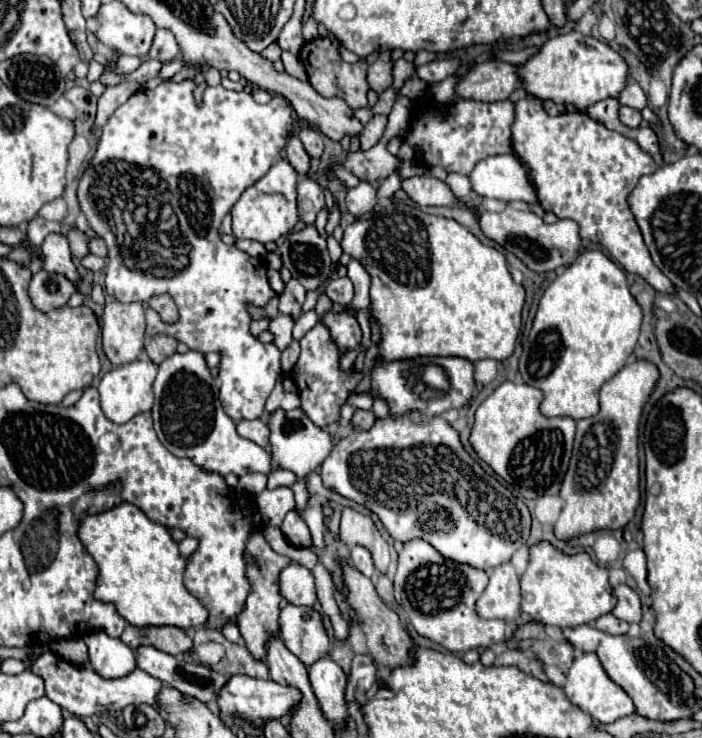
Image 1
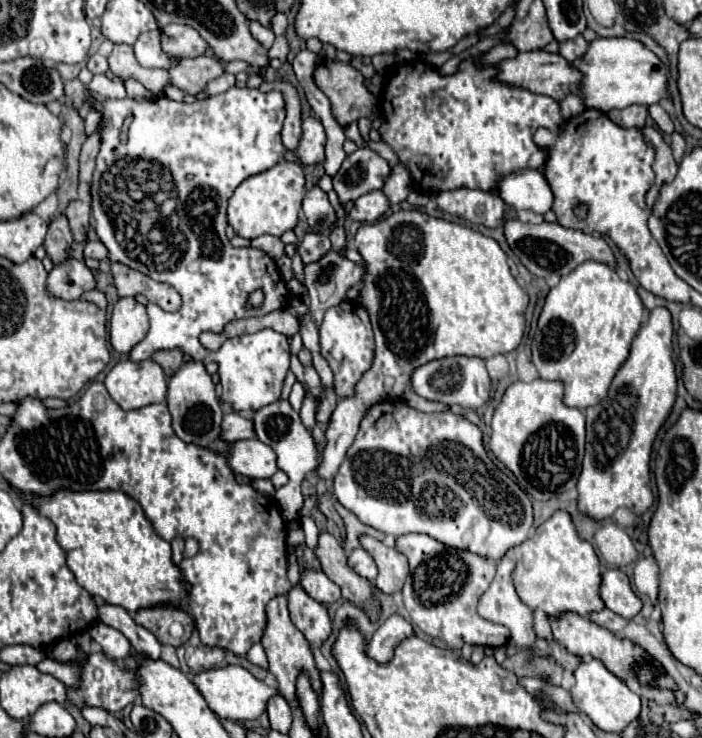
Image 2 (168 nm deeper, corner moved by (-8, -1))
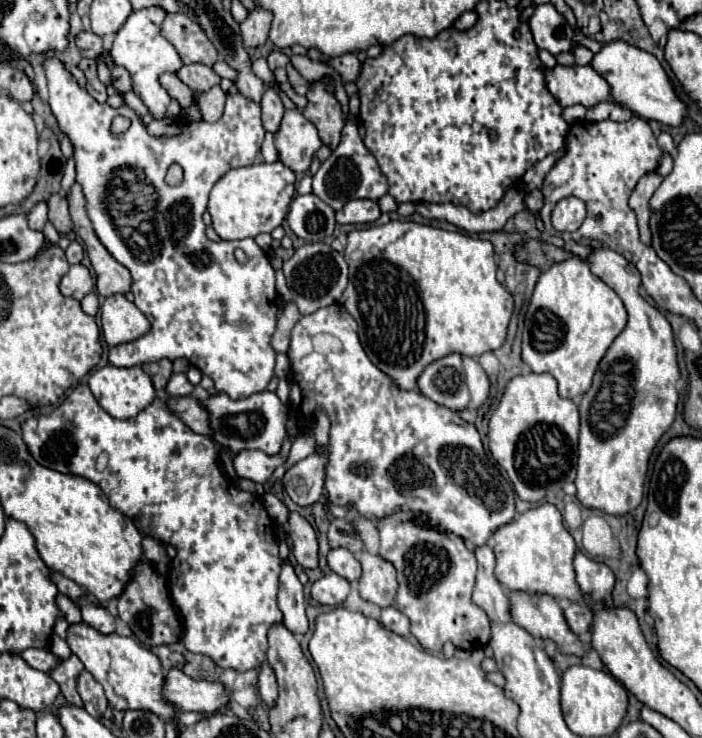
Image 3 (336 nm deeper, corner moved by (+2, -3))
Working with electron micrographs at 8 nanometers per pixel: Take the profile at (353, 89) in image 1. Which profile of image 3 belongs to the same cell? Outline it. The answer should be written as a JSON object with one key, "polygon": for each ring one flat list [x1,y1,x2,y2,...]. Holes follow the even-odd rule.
{"polygon":[[318,79,310,85,306,99,308,99,308,105,304,107,302,115,310,123,314,123,322,143,334,149,340,143,340,133,344,127,342,105,338,103,336,95,328,91,328,83,324,79]]}

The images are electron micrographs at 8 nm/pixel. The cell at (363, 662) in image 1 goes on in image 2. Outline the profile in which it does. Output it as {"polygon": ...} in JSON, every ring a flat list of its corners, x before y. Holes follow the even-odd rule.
{"polygon":[[394,613,374,633,374,637,368,645,368,655,372,659,376,659,378,663,386,663,386,661,390,661,390,657,394,653,394,647,400,641,404,641,406,637,410,637,412,633,414,631,412,631,410,621,406,617]]}

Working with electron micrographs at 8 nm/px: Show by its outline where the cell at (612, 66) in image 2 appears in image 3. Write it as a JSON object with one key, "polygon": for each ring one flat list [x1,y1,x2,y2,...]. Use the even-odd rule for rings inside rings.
{"polygon":[[614,39,594,55,590,65,598,75,606,79,606,83,610,85,612,101,618,103,620,107,630,109,632,113,644,119,654,119,670,127,682,123,686,115,686,105,676,97,674,87,666,77,666,71,652,53,646,53,640,47,634,47,622,39]]}

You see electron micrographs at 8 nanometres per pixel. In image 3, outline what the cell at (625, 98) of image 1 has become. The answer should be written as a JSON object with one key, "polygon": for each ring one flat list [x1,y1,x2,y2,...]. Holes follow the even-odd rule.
{"polygon":[[662,132,657,137,657,143,663,152,670,153,672,157,676,155,676,145,674,144,673,138,669,133]]}

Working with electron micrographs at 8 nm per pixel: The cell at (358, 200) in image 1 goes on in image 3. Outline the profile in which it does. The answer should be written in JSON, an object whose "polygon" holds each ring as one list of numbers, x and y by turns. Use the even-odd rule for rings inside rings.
{"polygon":[[352,199,344,205,344,209,336,211,336,221,340,225,352,223,352,225,362,225,362,223,372,223,380,217,380,207,372,199]]}

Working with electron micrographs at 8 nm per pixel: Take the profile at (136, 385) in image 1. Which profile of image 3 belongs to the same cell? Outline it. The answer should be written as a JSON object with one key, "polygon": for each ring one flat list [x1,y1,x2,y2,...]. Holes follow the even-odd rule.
{"polygon":[[106,365,102,369,96,369,90,375,88,385,90,385,96,401,102,405,102,409,116,419,130,419,132,415,138,415,154,399,154,385,152,385,150,377,144,373,144,369,138,365,128,367,128,369]]}

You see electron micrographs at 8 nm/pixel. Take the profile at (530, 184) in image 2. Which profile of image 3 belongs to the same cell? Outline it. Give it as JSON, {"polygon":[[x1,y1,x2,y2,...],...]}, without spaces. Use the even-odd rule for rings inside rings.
{"polygon":[[536,189,536,191,528,193,528,195,524,197,524,205,526,205,526,207,532,211,532,213,538,213,538,211,542,209,542,205,544,205,542,191,540,191,540,189]]}

